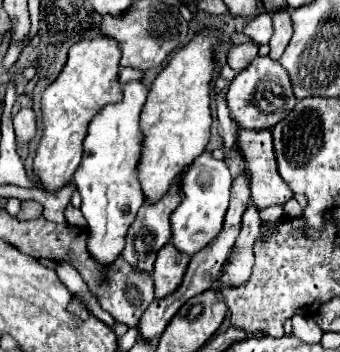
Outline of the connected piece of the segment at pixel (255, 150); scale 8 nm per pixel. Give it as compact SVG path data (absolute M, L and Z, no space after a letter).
M240 130L238 146L248 162L252 202L258 210L268 206L284 206L294 198L294 192L284 184L284 180L280 180L270 130Z

